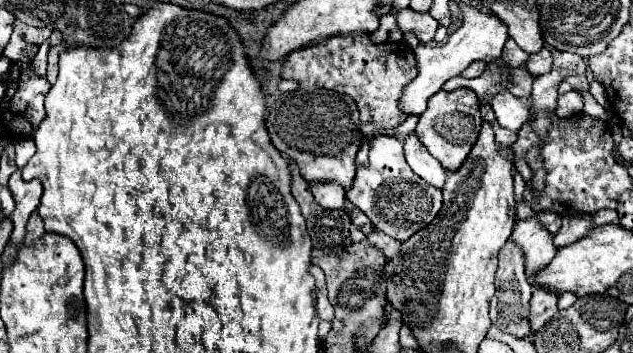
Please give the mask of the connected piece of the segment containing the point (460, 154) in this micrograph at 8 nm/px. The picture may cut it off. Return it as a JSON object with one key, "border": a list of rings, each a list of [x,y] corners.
{"border":[[[457,88],[451,92],[439,90],[429,98],[427,110],[419,116],[415,134],[429,150],[429,154],[441,162],[441,166],[455,172],[471,152],[473,144],[477,142],[481,124],[483,120],[479,114],[479,98],[473,90],[469,88]]]}

